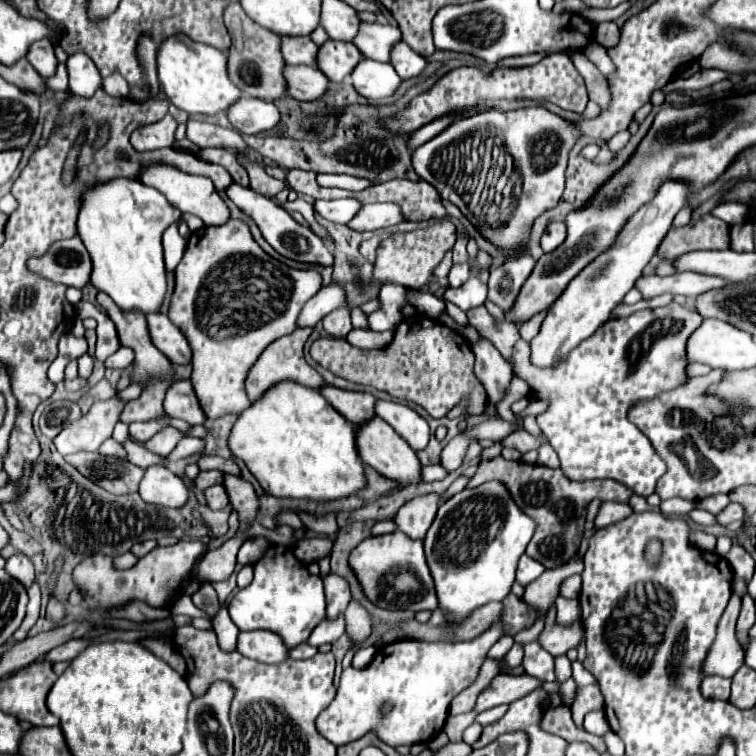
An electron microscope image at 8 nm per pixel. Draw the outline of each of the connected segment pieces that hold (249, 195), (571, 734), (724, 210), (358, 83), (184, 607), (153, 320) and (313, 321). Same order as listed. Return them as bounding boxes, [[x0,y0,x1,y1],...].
[[226,182,334,266],[544,704,606,752],[712,202,748,226],[352,58,402,100],[176,594,210,620],[148,314,192,366],[298,282,348,326]]

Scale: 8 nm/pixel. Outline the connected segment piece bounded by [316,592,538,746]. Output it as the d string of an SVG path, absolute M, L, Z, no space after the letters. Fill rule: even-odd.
M510 592L502 600L500 620L474 640L454 644L440 642L436 648L432 648L432 642L420 640L402 640L380 646L366 668L358 670L350 666L342 672L334 702L318 716L316 724L320 734L336 746L358 740L368 732L374 732L390 746L412 746L432 740L444 728L452 698L474 682L490 646L504 634L514 636L520 630L530 628L536 616L538 612L534 606ZM384 704L392 704L392 712L382 714Z

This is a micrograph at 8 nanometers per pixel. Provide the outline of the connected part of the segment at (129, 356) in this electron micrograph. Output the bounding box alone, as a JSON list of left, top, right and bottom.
[104,348,134,370]

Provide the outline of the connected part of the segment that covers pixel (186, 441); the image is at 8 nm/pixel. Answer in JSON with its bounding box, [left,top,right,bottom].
[168,438,204,462]

